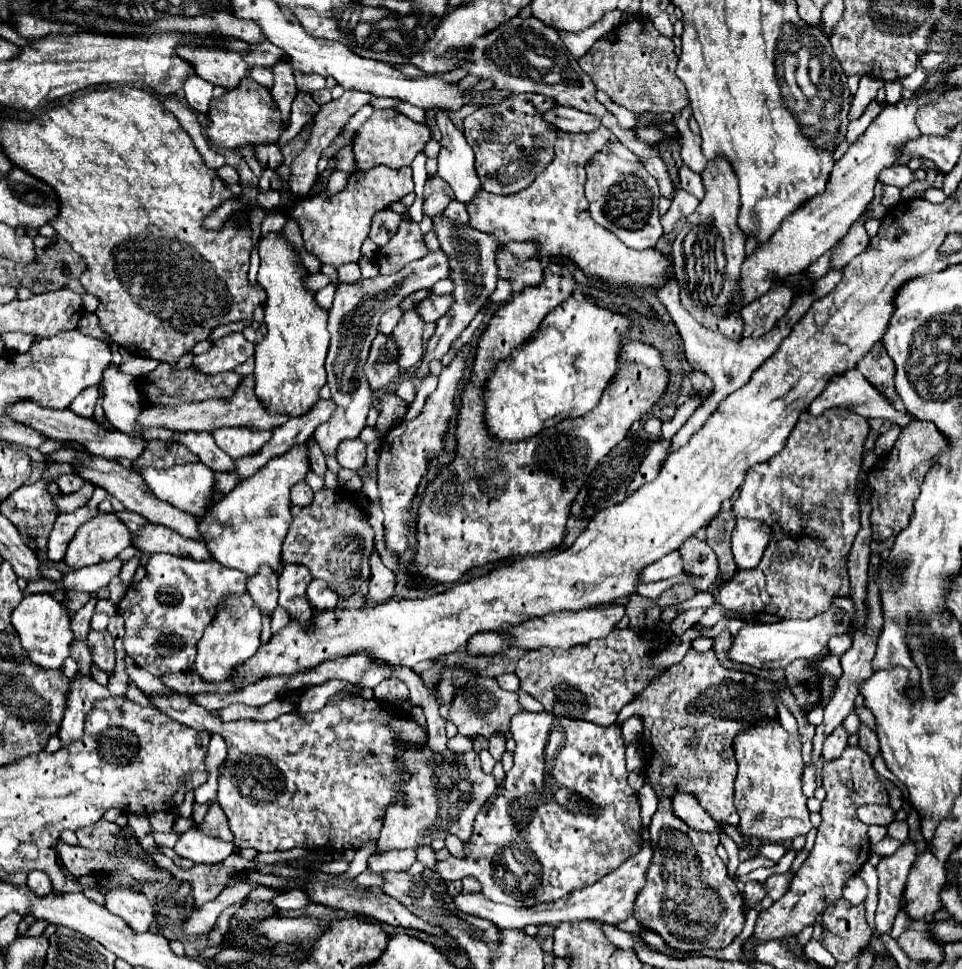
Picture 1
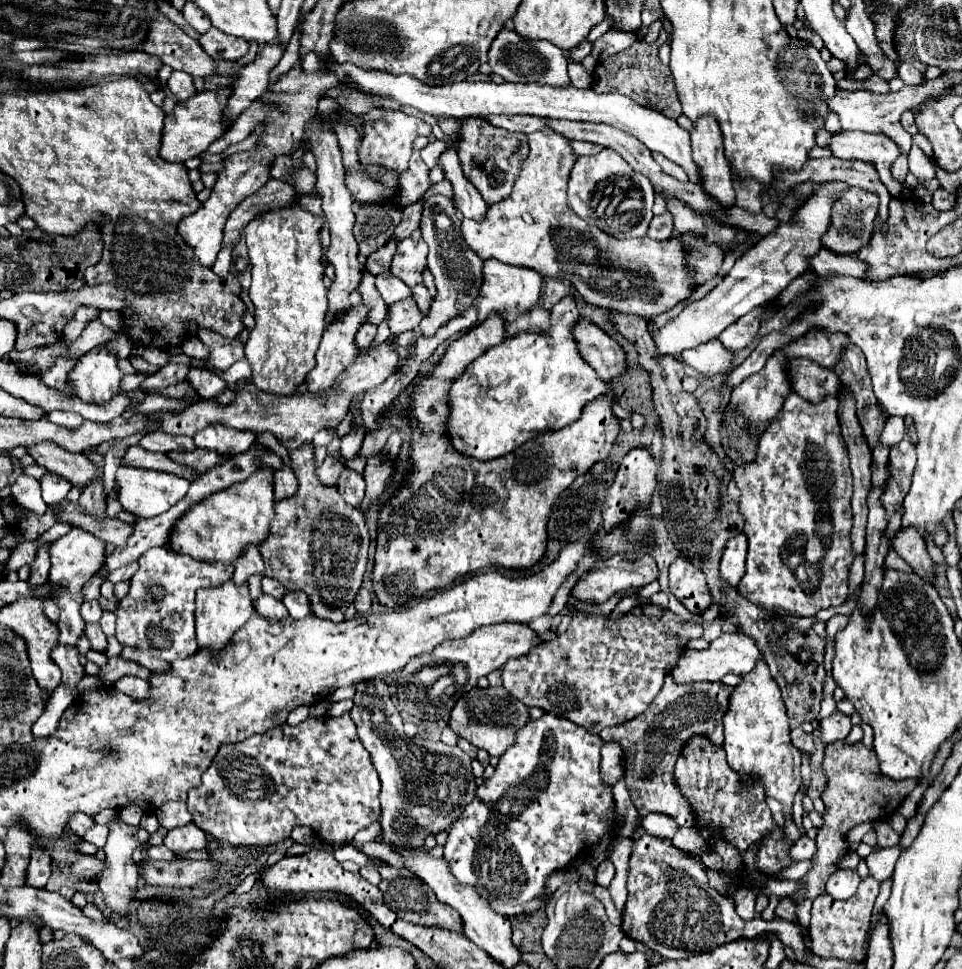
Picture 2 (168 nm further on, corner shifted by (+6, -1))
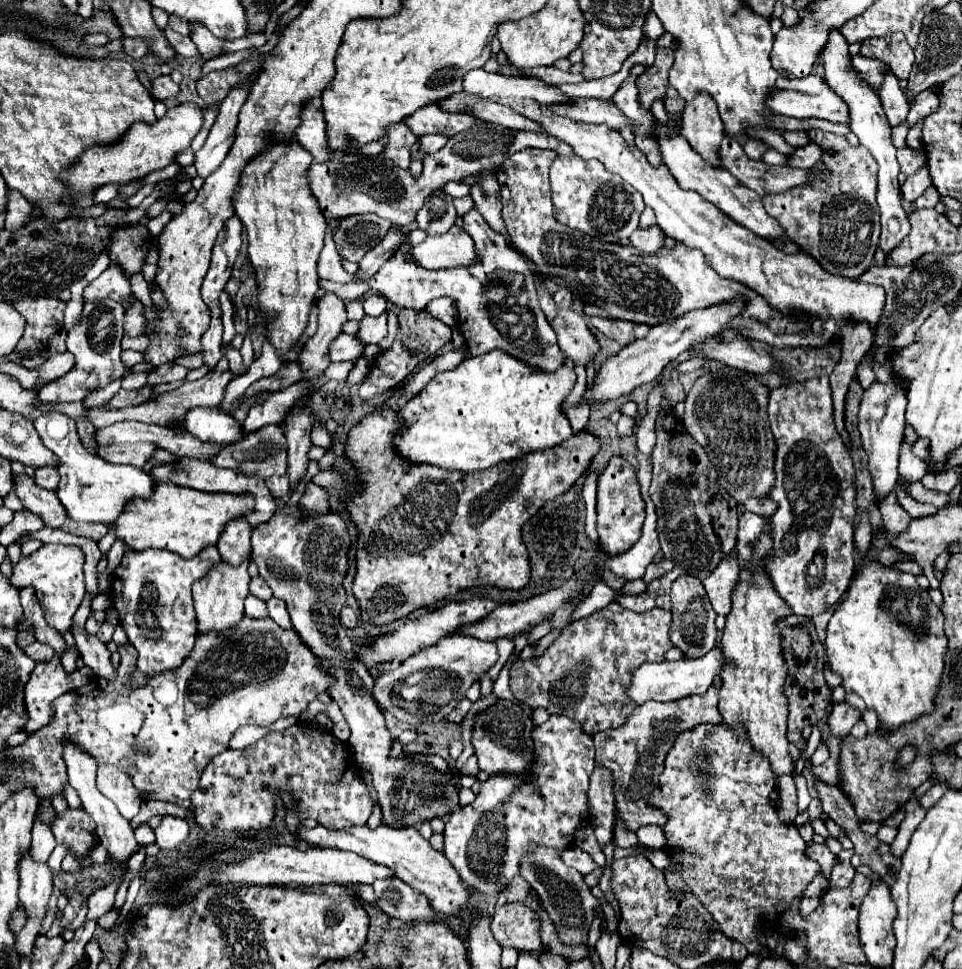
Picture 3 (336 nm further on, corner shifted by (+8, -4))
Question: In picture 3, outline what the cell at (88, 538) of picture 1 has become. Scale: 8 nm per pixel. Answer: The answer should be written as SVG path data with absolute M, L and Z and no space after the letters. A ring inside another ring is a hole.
M41 545L39 551L35 551L31 555L21 555L19 561L13 563L13 575L9 581L11 581L11 585L15 585L15 589L33 587L35 595L43 607L45 621L53 629L63 633L63 631L71 629L71 619L85 595L83 563L85 563L85 557L79 547Z

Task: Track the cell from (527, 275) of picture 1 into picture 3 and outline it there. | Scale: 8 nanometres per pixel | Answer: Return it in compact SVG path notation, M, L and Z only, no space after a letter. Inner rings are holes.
M471 209L463 217L463 229L475 241L477 249L475 253L479 253L479 261L467 267L469 273L465 279L473 281L461 281L459 285L463 283L477 283L477 285L455 287L457 283L453 283L451 297L459 311L459 331L467 341L469 353L483 355L491 349L501 349L505 353L511 353L511 357L519 357L533 369L543 369L543 371L559 369L565 363L565 357L557 345L555 331L547 323L537 303L537 293L529 263L523 257L519 257L517 251L507 247L505 239L485 223L479 211Z

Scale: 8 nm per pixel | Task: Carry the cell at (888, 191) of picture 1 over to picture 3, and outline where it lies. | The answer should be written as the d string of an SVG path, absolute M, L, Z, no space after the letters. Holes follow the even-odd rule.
M807 75L803 79L779 79L775 81L775 93L771 93L771 111L787 117L815 117L815 119L827 119L833 123L849 123L849 111L847 103L817 75Z

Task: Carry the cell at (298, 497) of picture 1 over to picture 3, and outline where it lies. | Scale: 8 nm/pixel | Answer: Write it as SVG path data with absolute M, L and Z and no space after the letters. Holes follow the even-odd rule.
M273 475L273 477L265 479L265 485L269 487L269 491L275 499L287 499L287 495L291 493L291 483L289 483L287 475Z

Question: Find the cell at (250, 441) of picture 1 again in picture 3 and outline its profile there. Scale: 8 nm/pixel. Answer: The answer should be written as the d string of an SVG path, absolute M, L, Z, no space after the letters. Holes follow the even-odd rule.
M189 409L187 417L183 417L183 425L191 435L211 443L235 443L243 435L241 425L219 409Z

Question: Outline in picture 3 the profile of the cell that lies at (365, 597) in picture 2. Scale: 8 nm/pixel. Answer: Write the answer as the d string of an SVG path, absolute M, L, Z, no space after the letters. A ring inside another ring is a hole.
M343 607L343 613L341 613L339 617L341 617L341 625L343 625L345 629L353 629L353 627L357 627L359 613L357 613L355 609L351 609L351 607Z

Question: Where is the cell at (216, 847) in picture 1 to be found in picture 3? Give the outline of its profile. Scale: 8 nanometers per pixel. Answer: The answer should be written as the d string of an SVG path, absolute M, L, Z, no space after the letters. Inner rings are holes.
M163 817L159 827L155 829L155 843L159 849L175 849L179 843L183 843L189 835L189 825L185 819L177 817Z

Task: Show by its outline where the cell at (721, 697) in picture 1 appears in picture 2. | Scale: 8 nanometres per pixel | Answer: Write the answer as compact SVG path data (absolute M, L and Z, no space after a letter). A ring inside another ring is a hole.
M669 674L665 676L661 692L643 714L599 732L603 742L615 740L623 746L625 782L631 800L641 816L647 816L649 812L663 812L673 816L679 826L693 826L693 810L689 808L689 800L681 794L681 788L673 778L673 766L691 736L703 734L715 746L723 746L723 716L729 710L729 698L733 692L731 686L719 682L707 684L707 690L709 694L701 692L701 682L677 686L677 682L673 682L673 676Z

